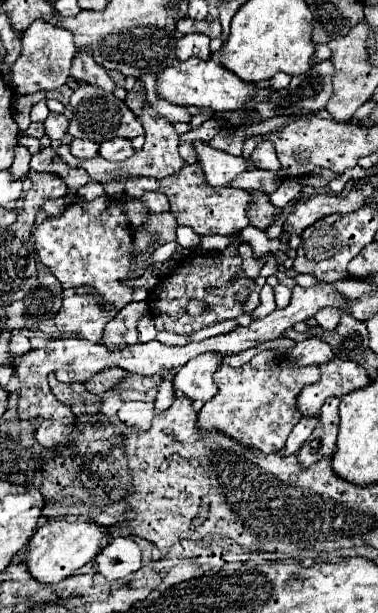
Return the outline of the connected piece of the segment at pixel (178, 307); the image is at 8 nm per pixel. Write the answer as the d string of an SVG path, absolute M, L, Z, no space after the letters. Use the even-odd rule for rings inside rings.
M238 234L232 238L232 242L226 246L224 252L210 256L190 256L190 258L182 258L178 262L178 268L174 268L166 278L162 278L154 288L152 288L152 302L154 302L154 326L156 330L166 330L166 332L174 332L174 334L192 334L198 332L206 326L212 326L216 322L224 322L230 318L238 318L244 312L252 312L260 298L248 298L246 304L236 304L234 298L230 298L234 294L234 282L240 278L246 278L244 270L242 270L242 258L238 256L238 246L240 246L240 238ZM190 300L202 300L206 304L204 312L200 316L190 316L186 312L186 302Z

